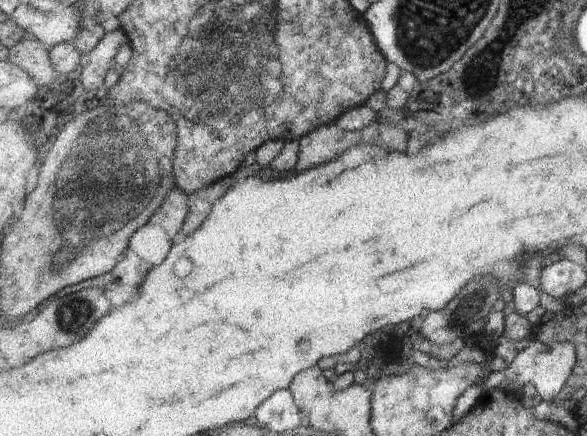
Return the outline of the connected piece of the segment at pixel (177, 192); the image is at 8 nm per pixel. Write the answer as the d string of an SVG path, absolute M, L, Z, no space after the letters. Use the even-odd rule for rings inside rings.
M176 187L165 200L164 206L151 219L150 224L165 228L170 237L175 240L183 231L189 213L189 195Z

